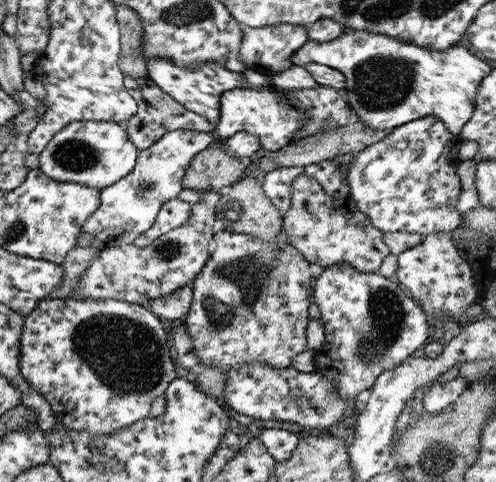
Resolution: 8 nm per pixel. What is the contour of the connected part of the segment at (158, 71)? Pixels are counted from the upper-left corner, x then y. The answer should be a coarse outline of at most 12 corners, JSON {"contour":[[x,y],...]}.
{"contour":[[146,60],[149,78],[185,109],[214,126],[220,99],[245,76],[217,62],[179,68]]}

